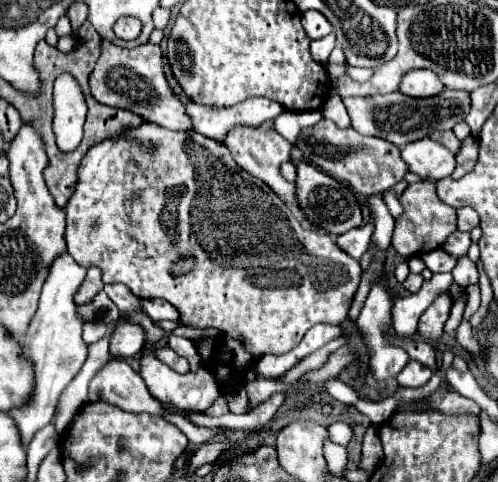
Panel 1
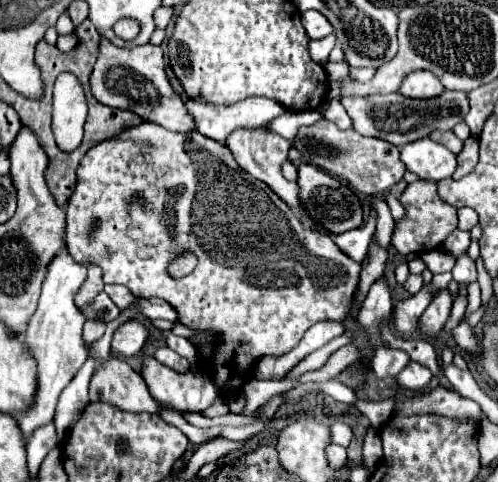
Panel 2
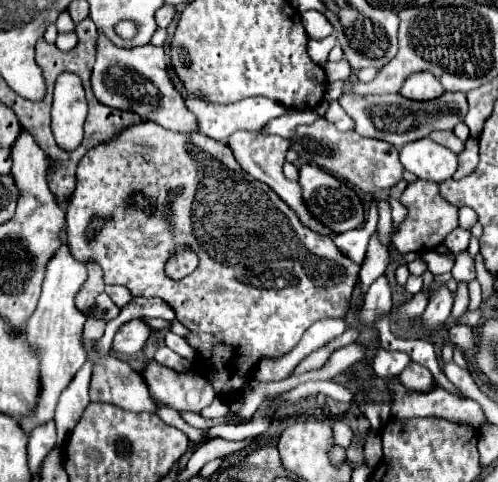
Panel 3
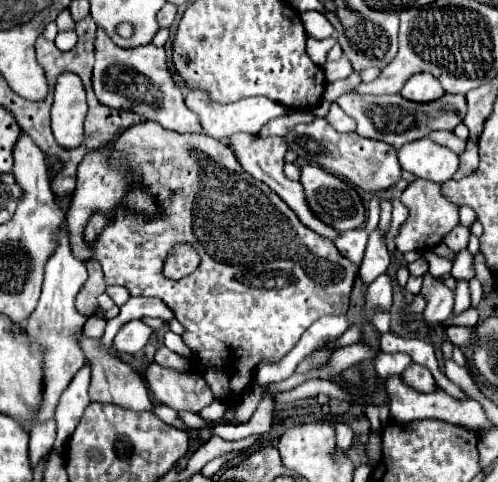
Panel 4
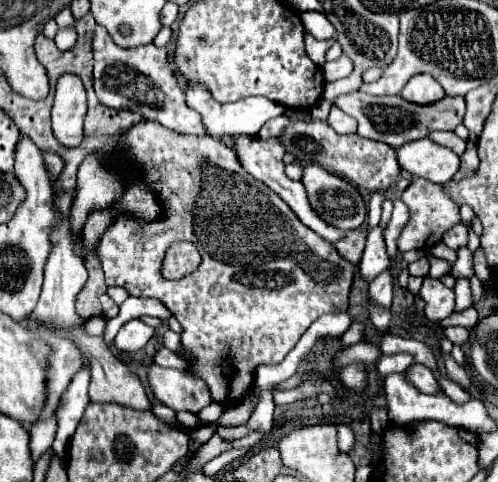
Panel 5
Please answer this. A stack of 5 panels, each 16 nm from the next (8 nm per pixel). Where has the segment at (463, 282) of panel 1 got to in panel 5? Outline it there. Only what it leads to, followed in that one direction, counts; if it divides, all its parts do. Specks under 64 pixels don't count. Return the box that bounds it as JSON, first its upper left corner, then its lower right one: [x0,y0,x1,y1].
[452,248,474,280]

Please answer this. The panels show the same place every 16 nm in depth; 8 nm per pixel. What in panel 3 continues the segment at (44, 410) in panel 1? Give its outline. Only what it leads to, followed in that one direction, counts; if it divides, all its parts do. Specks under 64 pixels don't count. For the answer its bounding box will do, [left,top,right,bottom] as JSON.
[20,240,86,436]

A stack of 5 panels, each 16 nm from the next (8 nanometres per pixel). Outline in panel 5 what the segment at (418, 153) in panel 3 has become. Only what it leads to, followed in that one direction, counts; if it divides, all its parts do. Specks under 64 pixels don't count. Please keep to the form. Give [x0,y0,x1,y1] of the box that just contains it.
[398,138,460,184]

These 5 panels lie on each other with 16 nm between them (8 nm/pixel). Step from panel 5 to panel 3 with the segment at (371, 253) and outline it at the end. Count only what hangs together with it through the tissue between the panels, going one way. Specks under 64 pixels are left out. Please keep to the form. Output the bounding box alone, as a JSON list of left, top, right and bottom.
[360,234,388,298]

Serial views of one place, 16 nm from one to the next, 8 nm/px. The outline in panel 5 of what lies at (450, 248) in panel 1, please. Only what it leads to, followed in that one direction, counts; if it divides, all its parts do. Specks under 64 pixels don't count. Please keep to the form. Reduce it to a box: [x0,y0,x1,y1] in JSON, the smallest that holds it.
[442,224,468,250]

